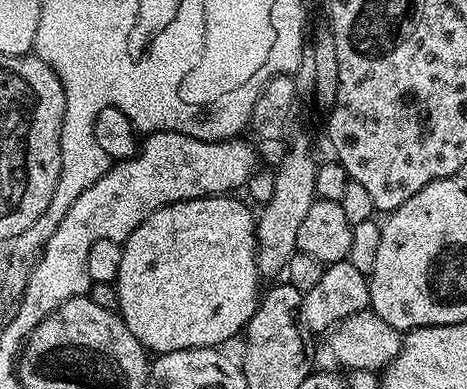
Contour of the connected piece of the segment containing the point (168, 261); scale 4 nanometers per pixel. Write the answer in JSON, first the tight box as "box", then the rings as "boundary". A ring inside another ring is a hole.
{"box":[115,194,262,353],"boundary":[[[221,194],[164,204],[123,240],[122,267],[115,282],[118,315],[149,353],[224,346],[236,335],[237,339],[254,318],[262,295],[262,277],[256,262],[257,217],[243,199],[236,198]]]}

